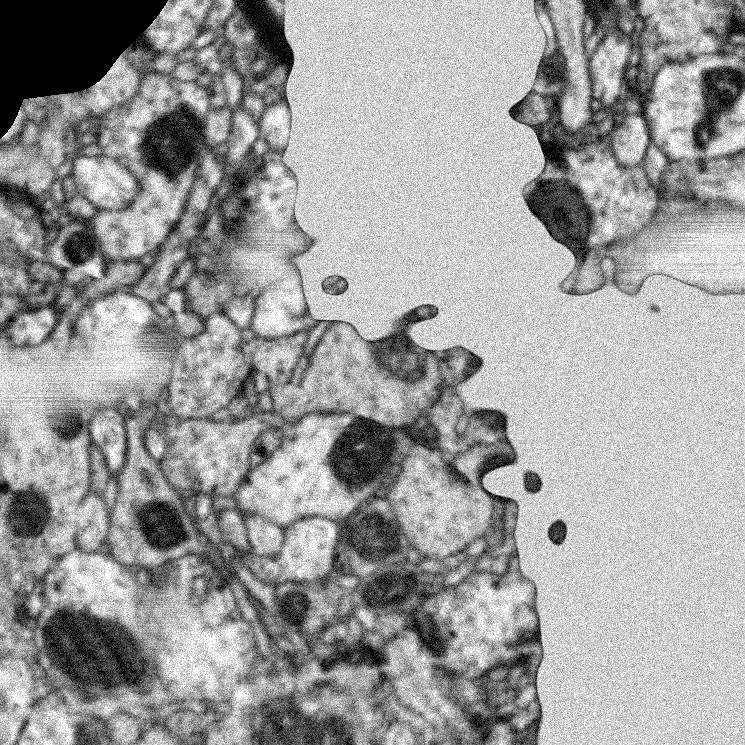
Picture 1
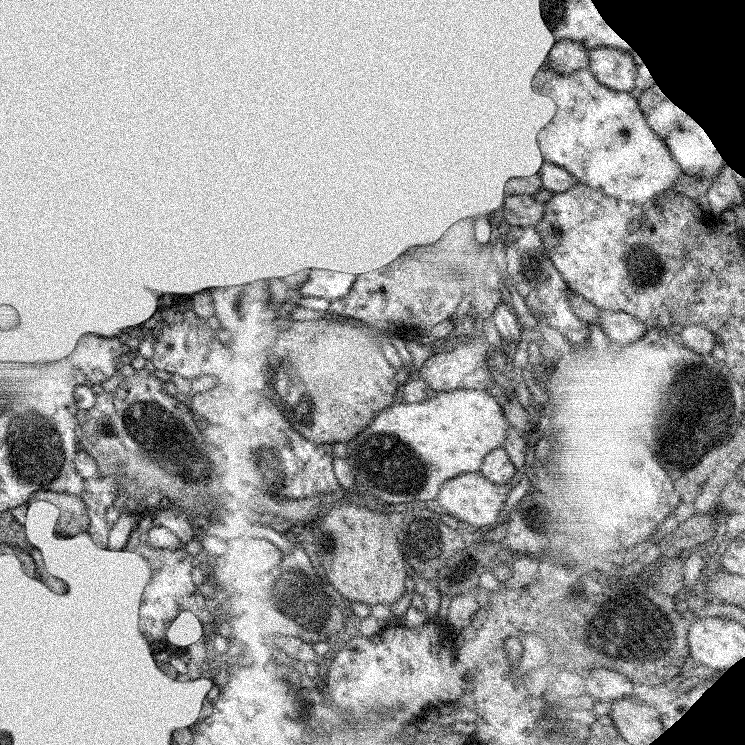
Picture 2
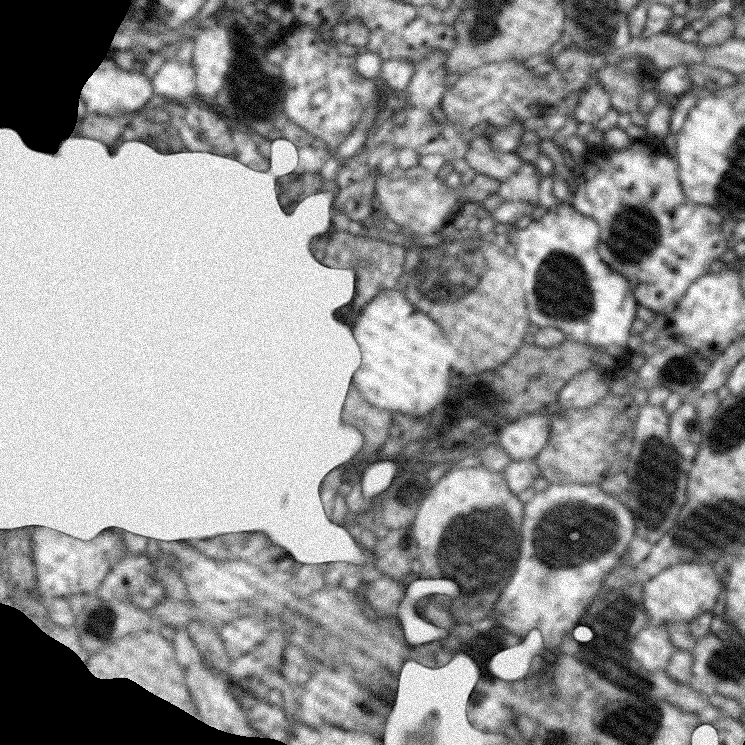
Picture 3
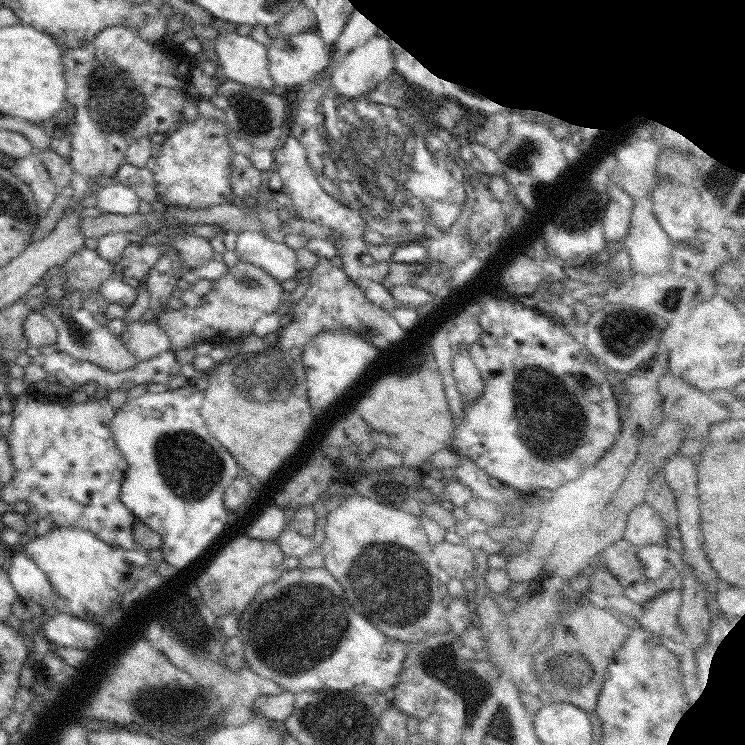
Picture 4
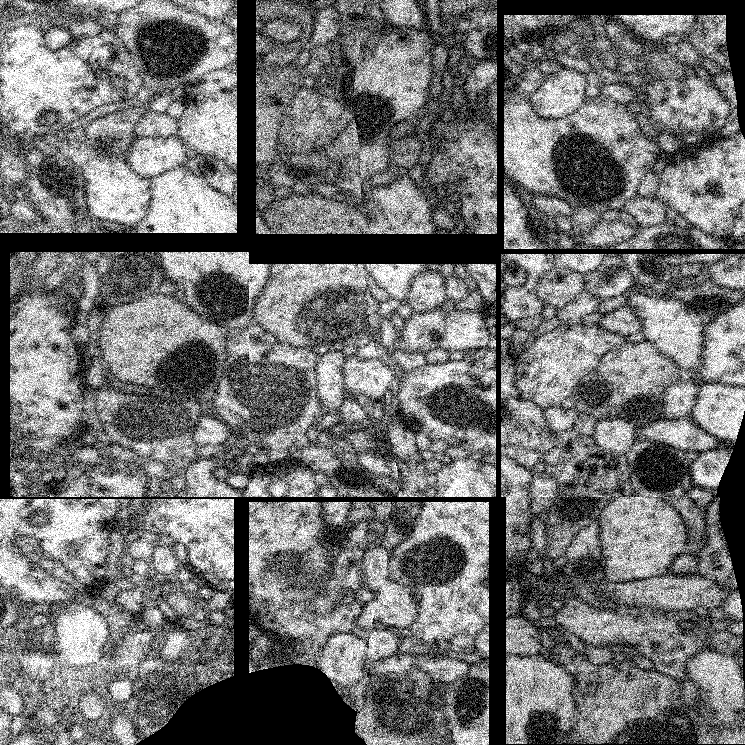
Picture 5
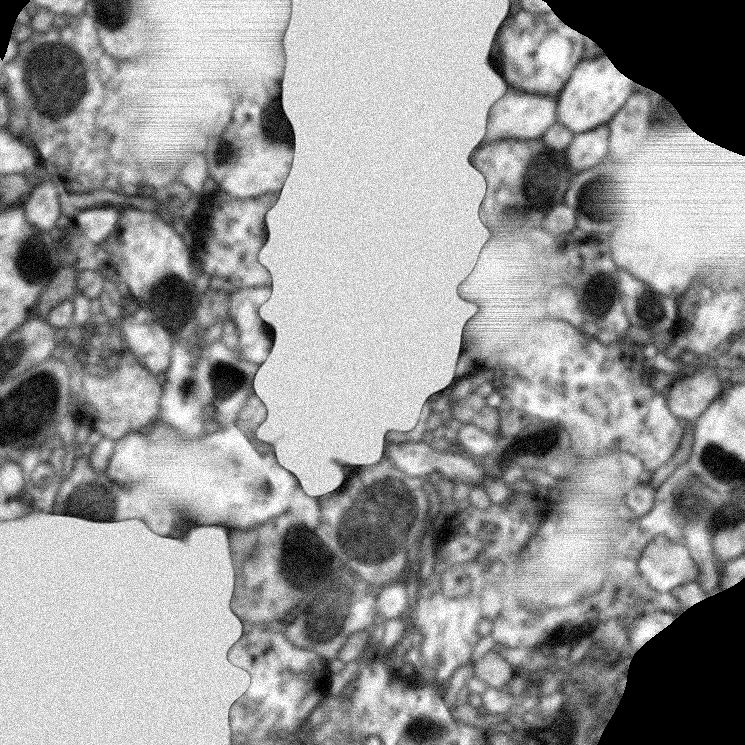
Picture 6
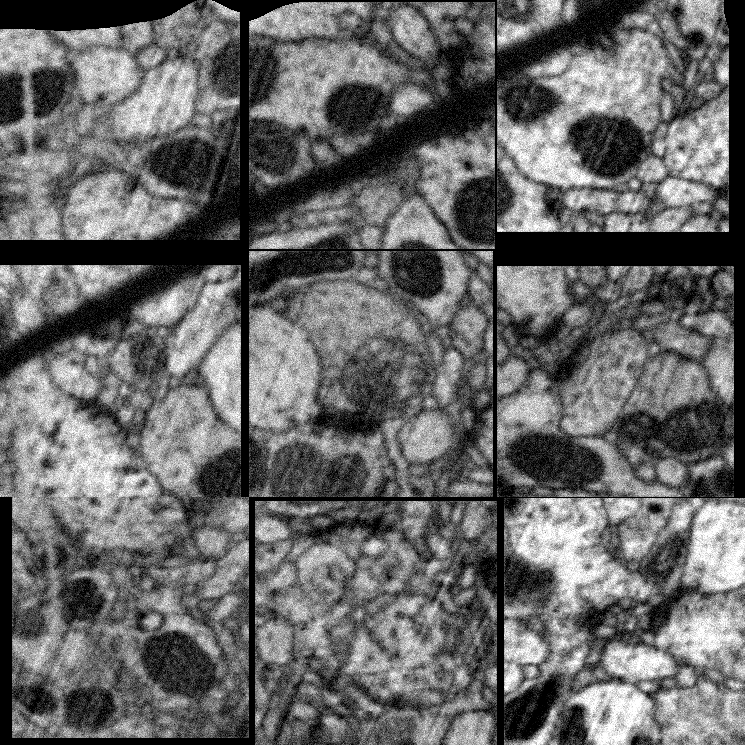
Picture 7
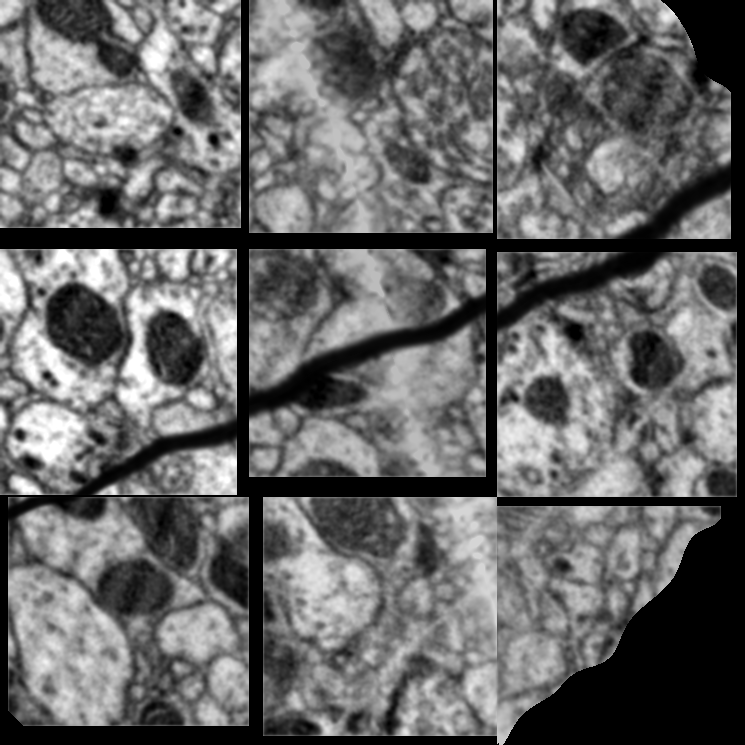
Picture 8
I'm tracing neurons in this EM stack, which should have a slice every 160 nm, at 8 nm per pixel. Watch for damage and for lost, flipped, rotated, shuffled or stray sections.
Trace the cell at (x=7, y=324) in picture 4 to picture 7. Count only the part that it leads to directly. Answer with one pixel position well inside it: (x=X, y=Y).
(x=587, y=227)

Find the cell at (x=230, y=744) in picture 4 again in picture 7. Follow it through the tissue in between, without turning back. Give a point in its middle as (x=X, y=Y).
(x=168, y=98)

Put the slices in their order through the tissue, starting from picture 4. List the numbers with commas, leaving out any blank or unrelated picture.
4, 3, 8, 7, 6, 5, 1, 2

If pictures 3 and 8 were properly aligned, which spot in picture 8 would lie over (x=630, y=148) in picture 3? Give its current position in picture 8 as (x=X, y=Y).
(x=58, y=221)

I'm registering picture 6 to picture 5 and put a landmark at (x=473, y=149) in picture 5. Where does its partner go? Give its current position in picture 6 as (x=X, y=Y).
(x=246, y=229)

